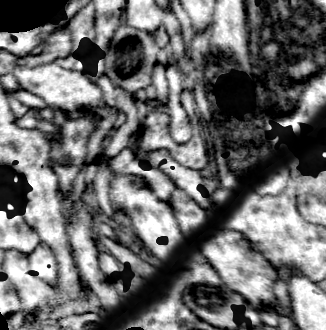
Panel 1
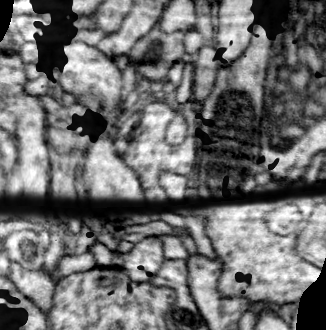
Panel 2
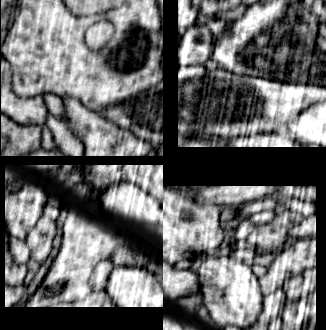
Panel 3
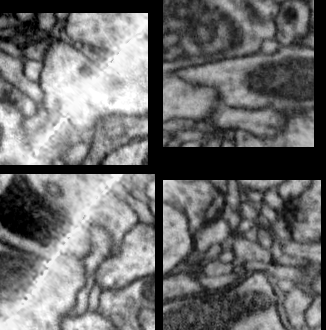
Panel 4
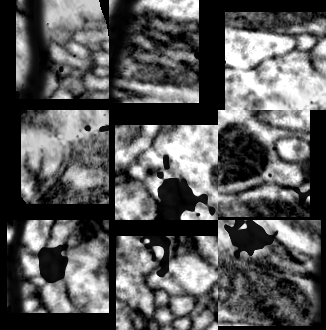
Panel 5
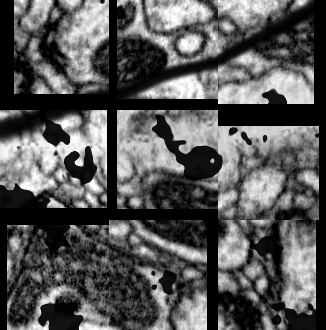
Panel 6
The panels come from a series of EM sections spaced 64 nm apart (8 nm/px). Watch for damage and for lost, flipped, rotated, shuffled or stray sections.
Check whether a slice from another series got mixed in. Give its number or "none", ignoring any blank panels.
none

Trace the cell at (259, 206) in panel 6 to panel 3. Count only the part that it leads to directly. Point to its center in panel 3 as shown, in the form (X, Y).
(232, 294)

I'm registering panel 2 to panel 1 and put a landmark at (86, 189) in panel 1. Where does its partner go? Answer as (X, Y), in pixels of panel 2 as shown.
(76, 179)

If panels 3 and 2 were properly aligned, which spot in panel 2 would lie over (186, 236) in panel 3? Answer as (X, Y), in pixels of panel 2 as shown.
(154, 134)

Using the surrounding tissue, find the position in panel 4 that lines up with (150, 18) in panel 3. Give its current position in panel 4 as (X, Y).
(3, 180)

